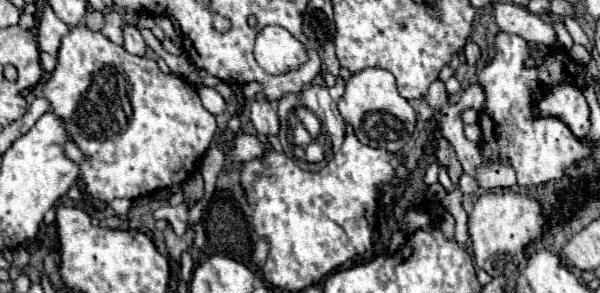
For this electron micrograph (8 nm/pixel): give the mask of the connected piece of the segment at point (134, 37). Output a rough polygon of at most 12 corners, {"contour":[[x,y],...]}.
{"contour":[[125,27],[125,49],[145,55],[147,45],[137,27]]}

